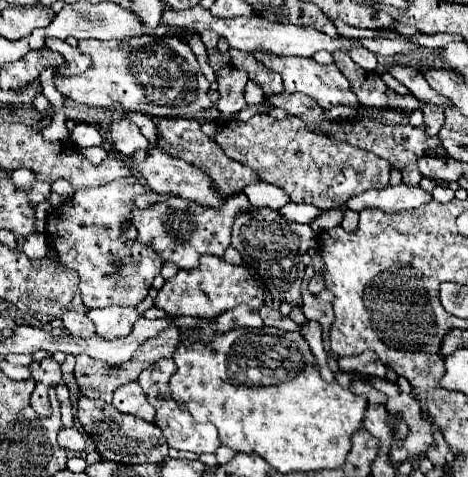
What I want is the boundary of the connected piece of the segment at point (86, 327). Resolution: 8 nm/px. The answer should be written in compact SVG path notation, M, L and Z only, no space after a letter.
M64 312L62 316L64 328L70 330L70 334L80 336L80 338L88 338L96 334L96 328L92 324L92 320L88 320L86 314L76 314L76 312Z

